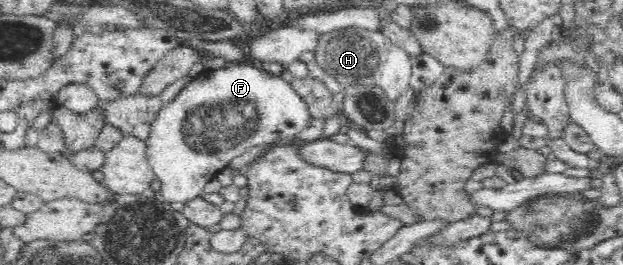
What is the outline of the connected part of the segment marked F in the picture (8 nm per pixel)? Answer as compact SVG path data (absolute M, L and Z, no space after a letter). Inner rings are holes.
M254 61L226 62L216 70L205 68L194 77L170 104L163 105L152 122L149 138L146 140L146 159L154 171L155 178L162 182L157 194L164 202L183 202L200 196L204 186L228 167L234 158L242 155L248 146L260 146L271 142L286 142L296 137L310 122L310 111L302 99L280 75L273 75L261 69ZM208 104L206 114L208 132L205 131L203 118L196 114L196 108Z

